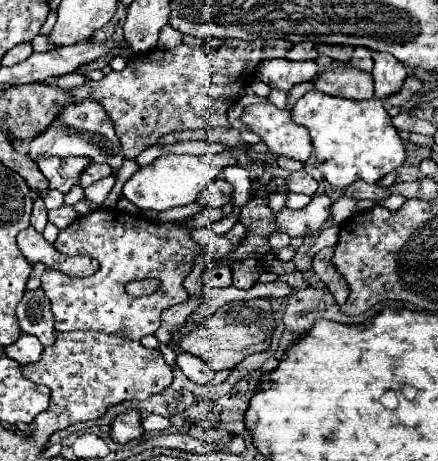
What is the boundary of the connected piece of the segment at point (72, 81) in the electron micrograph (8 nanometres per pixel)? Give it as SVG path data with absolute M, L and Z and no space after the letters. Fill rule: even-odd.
M66 74L60 78L62 80L62 88L68 92L68 90L74 90L74 88L78 88L80 84L86 84L86 82L90 82L88 78L84 78L84 76L80 76L80 74Z

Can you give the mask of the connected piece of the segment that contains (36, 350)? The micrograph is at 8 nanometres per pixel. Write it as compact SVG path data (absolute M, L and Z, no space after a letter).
M22 334L14 344L10 344L10 346L4 348L6 356L12 358L12 360L16 360L22 366L30 364L30 362L38 362L42 350L44 350L44 346L40 344L40 340L34 338L34 336L30 336L30 334Z

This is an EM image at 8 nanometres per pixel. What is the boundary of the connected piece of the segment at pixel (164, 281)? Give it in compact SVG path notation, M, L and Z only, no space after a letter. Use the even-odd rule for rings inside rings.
M100 208L86 216L80 216L70 226L62 228L54 246L62 250L64 254L90 254L100 262L100 270L94 276L86 276L86 278L66 276L64 272L54 272L54 268L44 270L42 288L52 302L52 314L56 320L54 328L58 332L72 332L72 330L94 330L94 332L106 332L106 334L124 332L128 338L138 340L142 336L154 334L160 328L160 314L164 308L170 308L174 304L188 300L188 294L182 282L192 268L194 256L198 252L198 244L190 238L190 232L186 228L178 228L170 222L166 224L150 222L146 218L132 216L132 214L128 214L128 222L124 222L120 212ZM142 278L160 280L160 288L150 296L140 296L140 298L130 300L130 296L124 290L124 284L130 280L142 280Z

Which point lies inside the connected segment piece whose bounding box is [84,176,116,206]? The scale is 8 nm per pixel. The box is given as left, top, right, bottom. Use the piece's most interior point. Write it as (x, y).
(97, 193)

